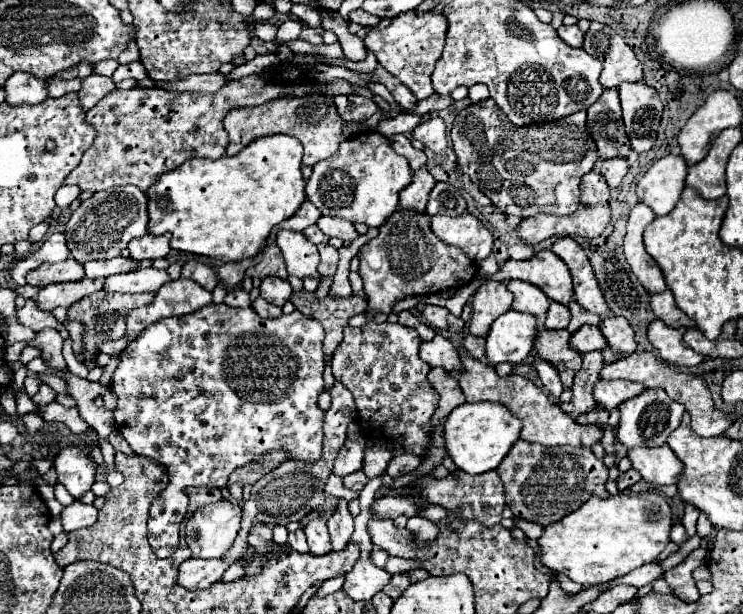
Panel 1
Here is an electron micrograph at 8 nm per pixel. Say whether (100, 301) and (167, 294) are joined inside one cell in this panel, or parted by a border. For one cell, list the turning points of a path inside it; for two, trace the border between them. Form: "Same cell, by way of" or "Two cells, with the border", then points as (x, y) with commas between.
Two cells, with the border (123, 336), (123, 334), (126, 332), (126, 313), (129, 313), (132, 309), (143, 307), (144, 305), (149, 305), (154, 300), (155, 292)

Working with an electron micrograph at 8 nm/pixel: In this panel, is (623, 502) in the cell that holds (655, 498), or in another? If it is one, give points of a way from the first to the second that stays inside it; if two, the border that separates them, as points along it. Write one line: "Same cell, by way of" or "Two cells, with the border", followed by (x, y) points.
Same cell, by way of (639, 505)

